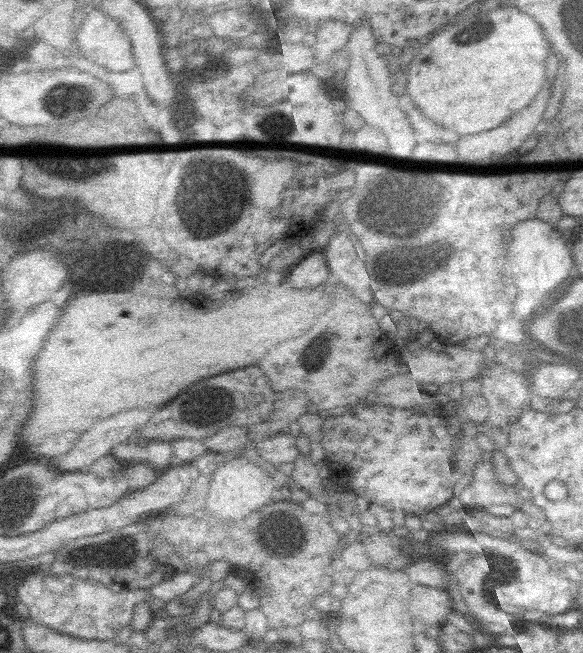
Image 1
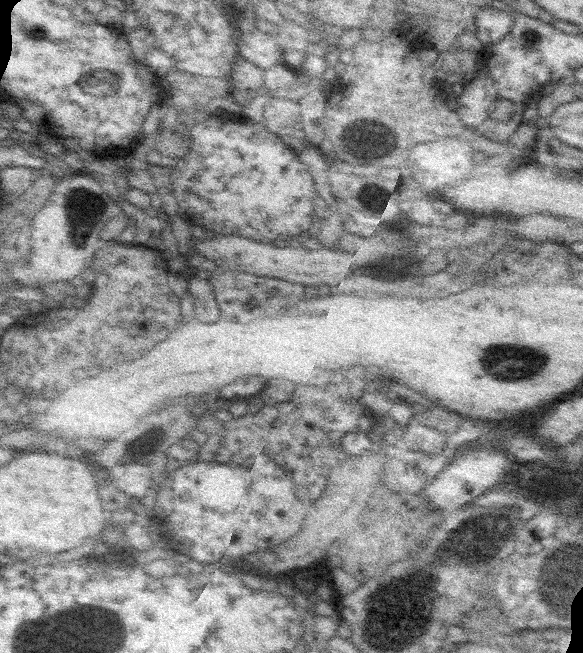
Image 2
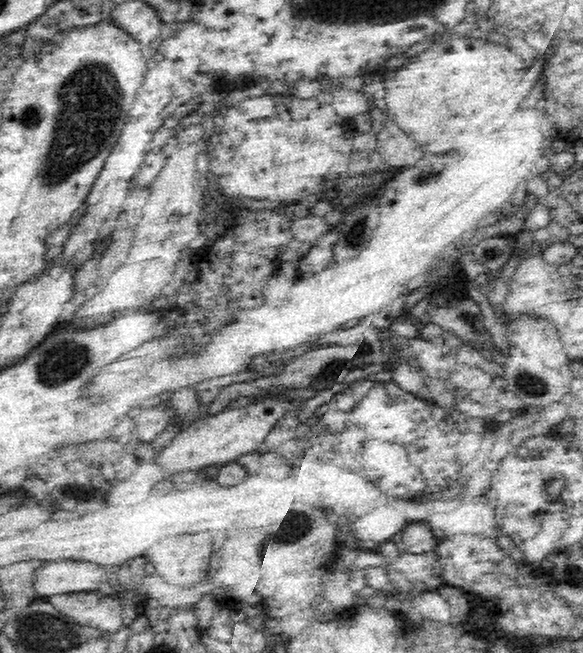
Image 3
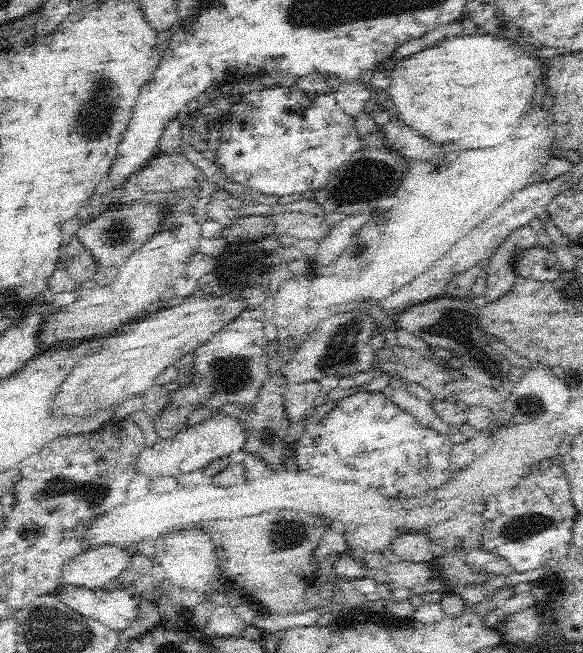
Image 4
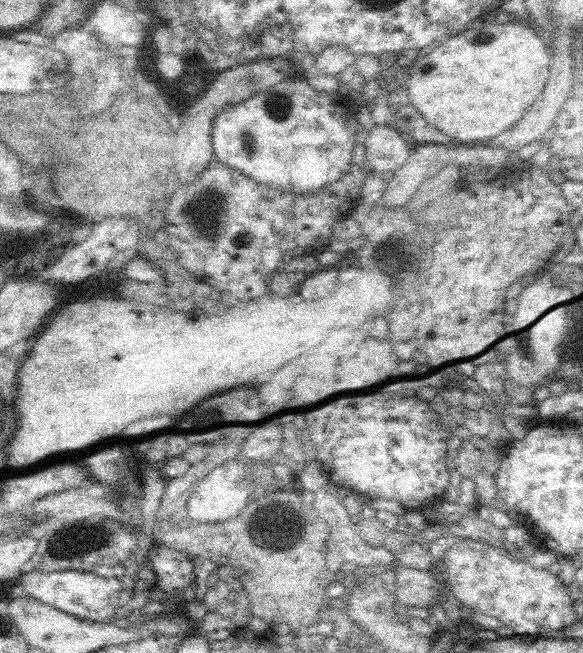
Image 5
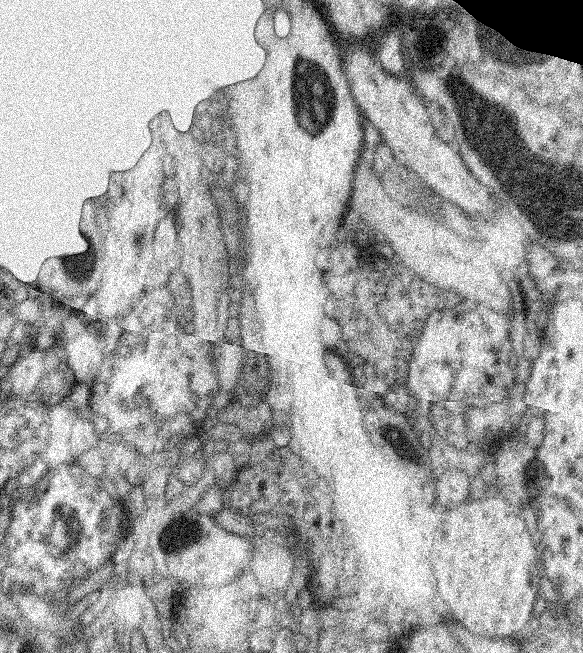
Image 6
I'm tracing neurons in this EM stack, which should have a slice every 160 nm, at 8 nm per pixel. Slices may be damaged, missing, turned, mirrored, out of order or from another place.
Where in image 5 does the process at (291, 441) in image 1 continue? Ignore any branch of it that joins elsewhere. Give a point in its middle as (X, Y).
(264, 444)

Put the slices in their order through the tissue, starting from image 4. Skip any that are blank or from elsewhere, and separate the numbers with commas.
4, 3, 6, 2, 5, 1

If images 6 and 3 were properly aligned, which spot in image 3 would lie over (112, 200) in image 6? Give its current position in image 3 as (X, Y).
(213, 533)

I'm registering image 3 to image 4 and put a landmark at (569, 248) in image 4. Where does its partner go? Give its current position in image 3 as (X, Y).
(575, 237)

